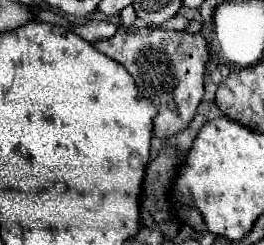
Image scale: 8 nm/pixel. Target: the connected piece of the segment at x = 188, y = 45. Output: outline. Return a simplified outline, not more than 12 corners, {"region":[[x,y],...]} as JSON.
{"region":[[119,30],[93,44],[159,110],[153,136],[189,126],[209,60],[201,34]]}

